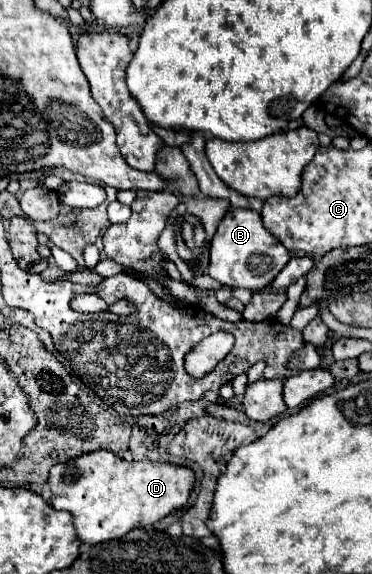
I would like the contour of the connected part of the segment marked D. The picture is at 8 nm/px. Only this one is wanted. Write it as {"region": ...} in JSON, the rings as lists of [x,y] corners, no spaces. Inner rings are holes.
{"region":[[[109,450],[81,454],[49,470],[53,510],[65,510],[73,518],[79,542],[99,544],[125,536],[129,530],[159,522],[185,506],[193,488],[193,472],[175,464],[125,462]]]}

